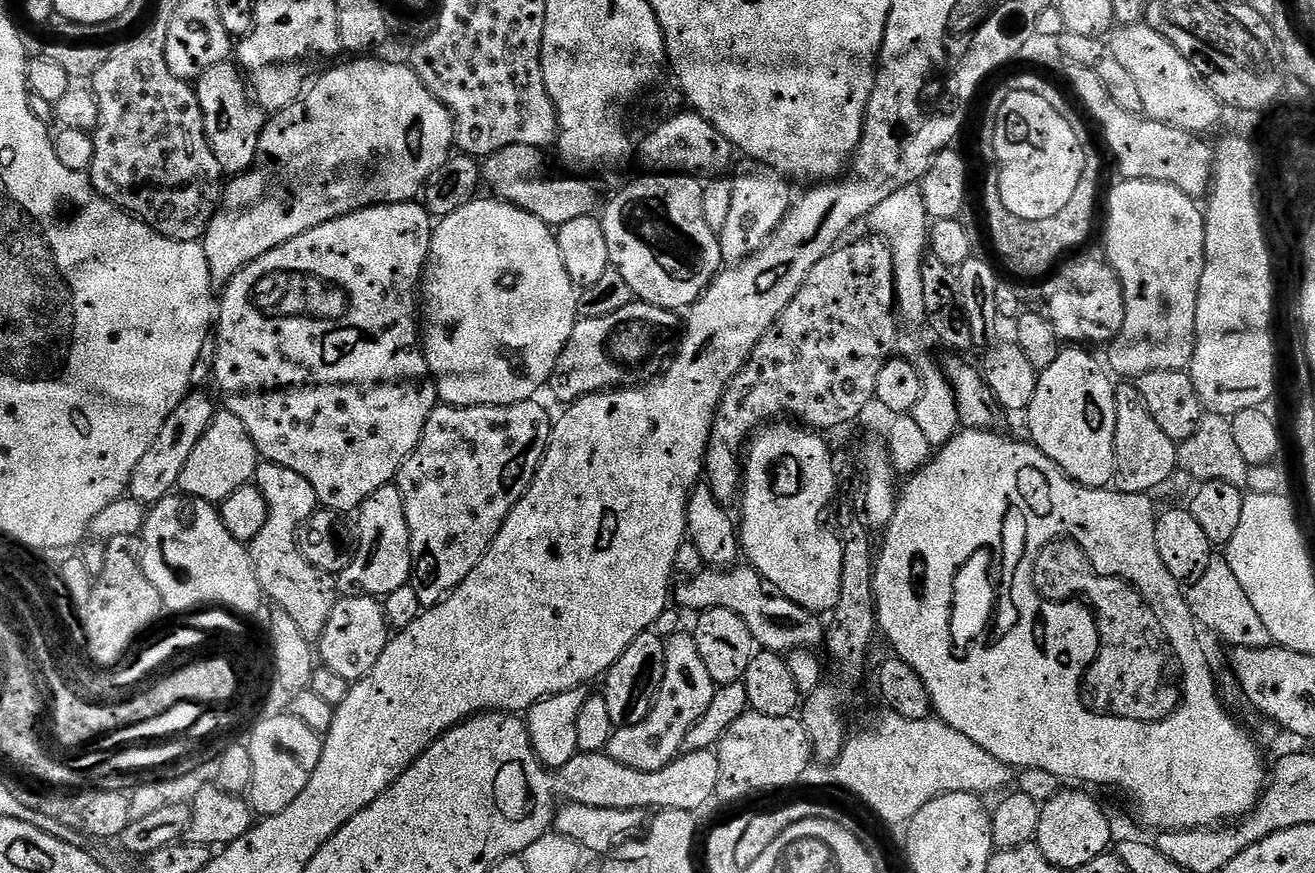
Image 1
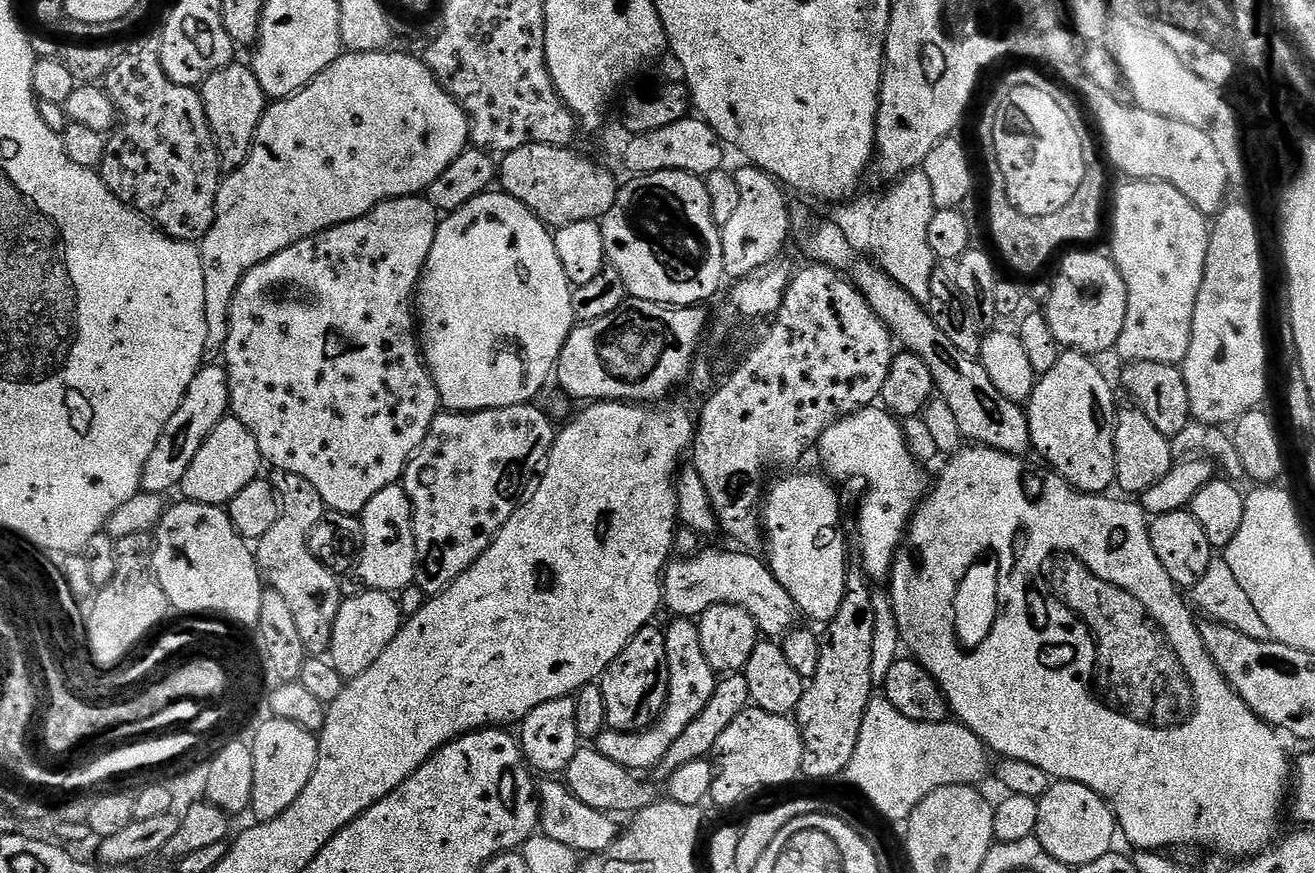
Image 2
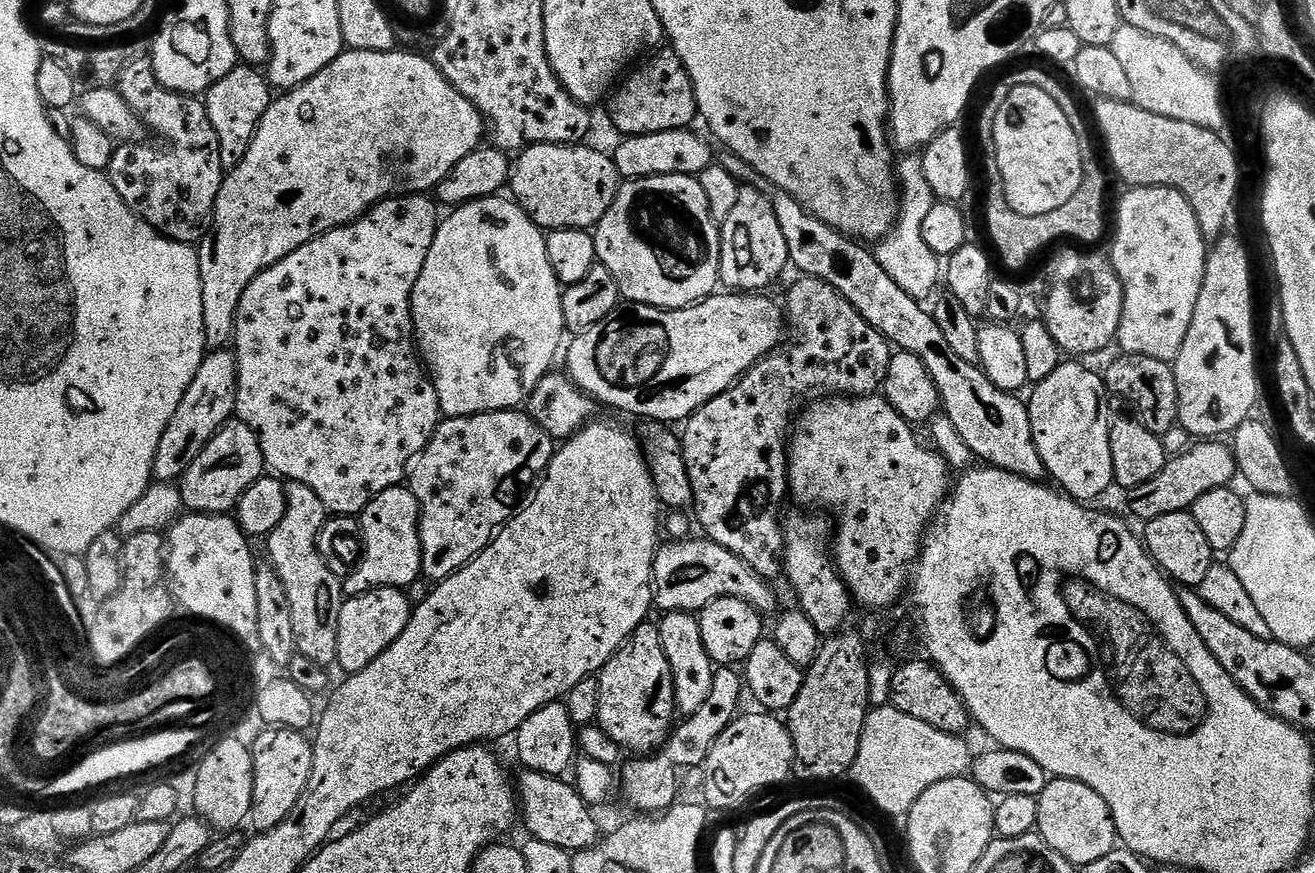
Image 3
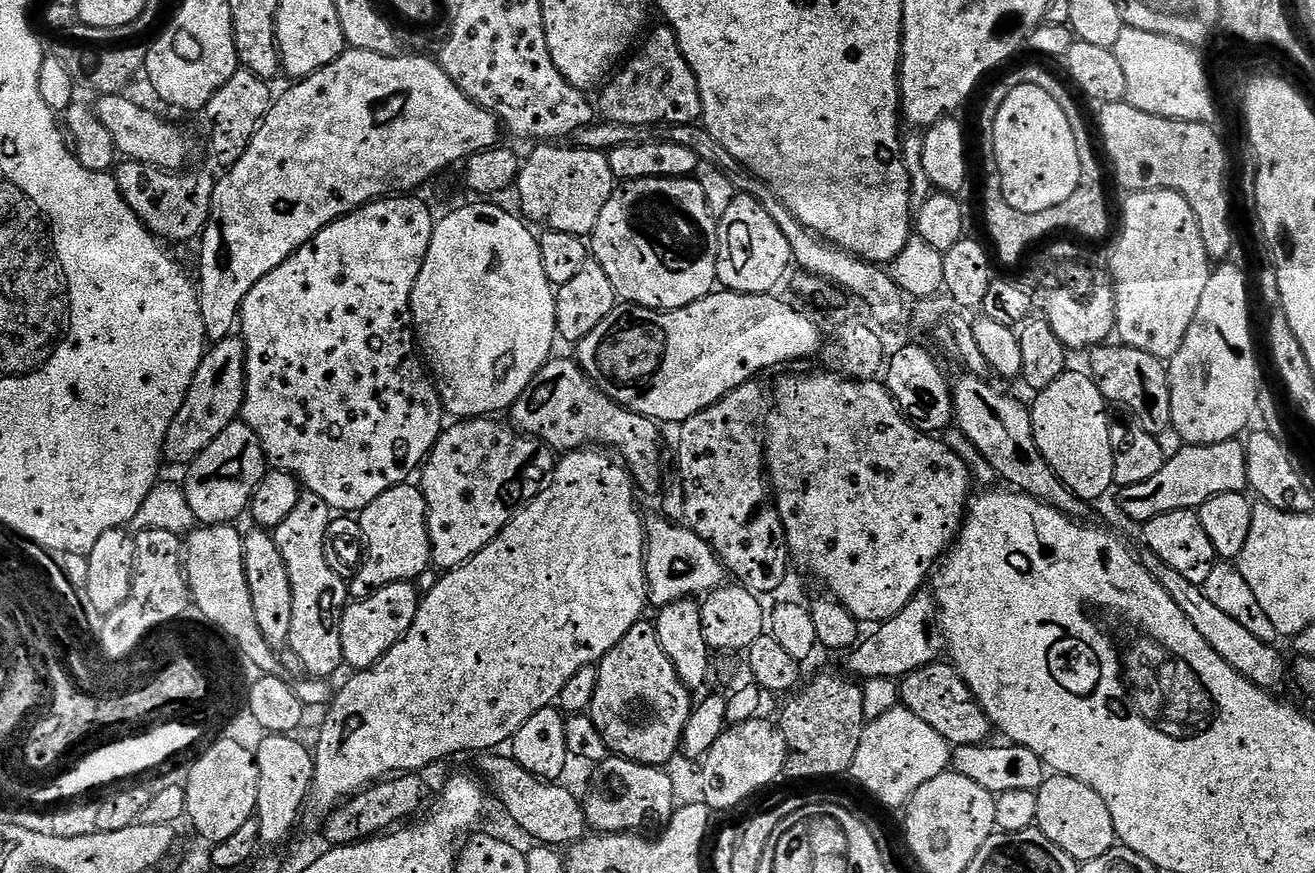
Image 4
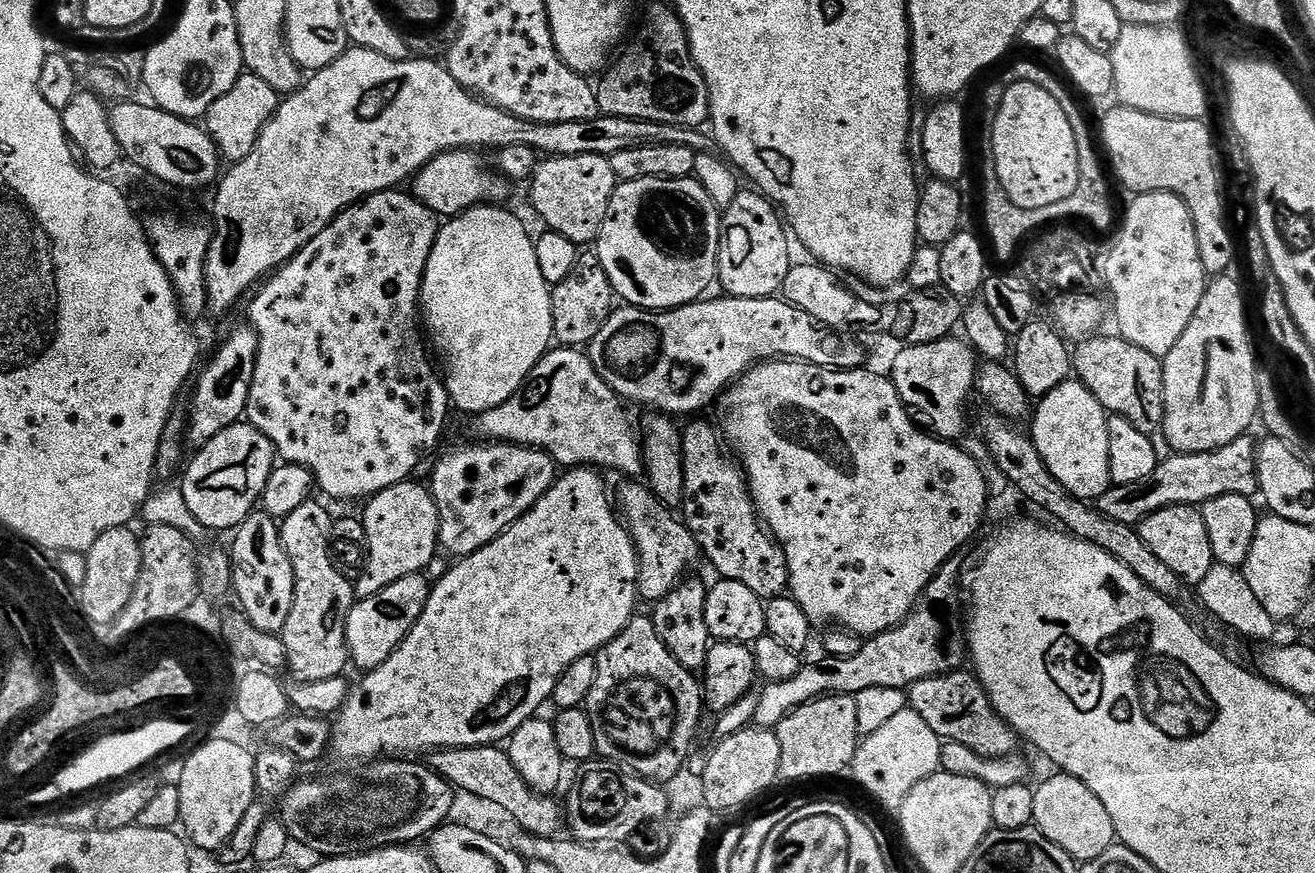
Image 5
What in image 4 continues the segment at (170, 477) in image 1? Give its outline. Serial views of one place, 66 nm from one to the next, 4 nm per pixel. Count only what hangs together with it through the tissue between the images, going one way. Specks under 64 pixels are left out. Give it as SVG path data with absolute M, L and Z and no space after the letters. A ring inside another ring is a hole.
M233 334L224 340L217 340L205 351L202 362L198 366L198 374L194 374L194 382L190 382L190 390L182 402L182 410L170 422L170 430L164 439L164 460L167 463L181 464L187 466L226 430L226 426L237 423L244 407L244 379L246 378L246 350L243 339L239 335Z

